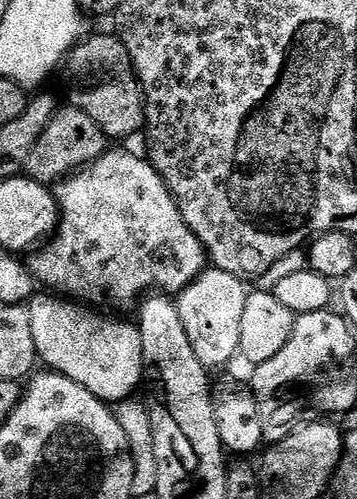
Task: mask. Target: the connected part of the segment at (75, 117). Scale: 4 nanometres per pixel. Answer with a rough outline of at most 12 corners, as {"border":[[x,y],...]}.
{"border":[[69,104],[29,149],[23,170],[56,184],[107,149],[99,124]]}

